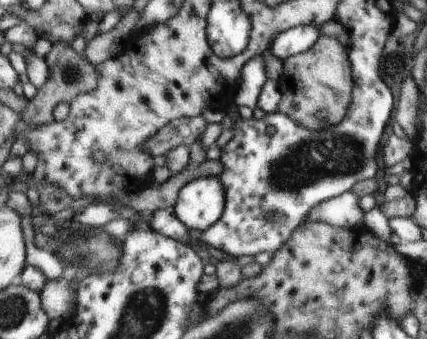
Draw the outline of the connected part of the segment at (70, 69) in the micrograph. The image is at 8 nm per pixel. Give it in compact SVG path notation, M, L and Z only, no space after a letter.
M58 41L52 44L52 49L45 57L49 66L49 80L43 88L39 89L37 95L28 101L26 109L21 113L23 120L31 126L44 126L55 121L55 108L62 103L73 103L73 100L81 94L95 92L101 80L101 72L97 64L93 64L85 54L79 56L69 42Z

